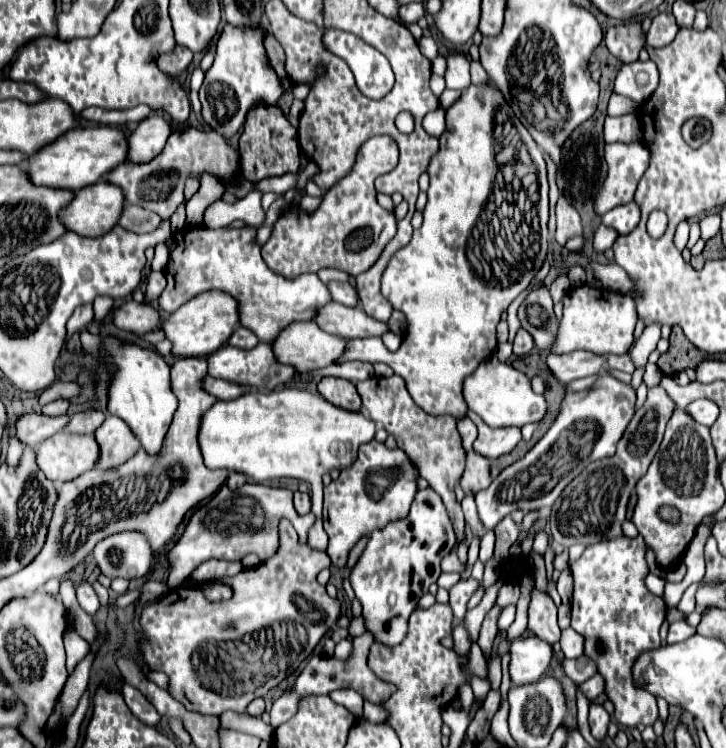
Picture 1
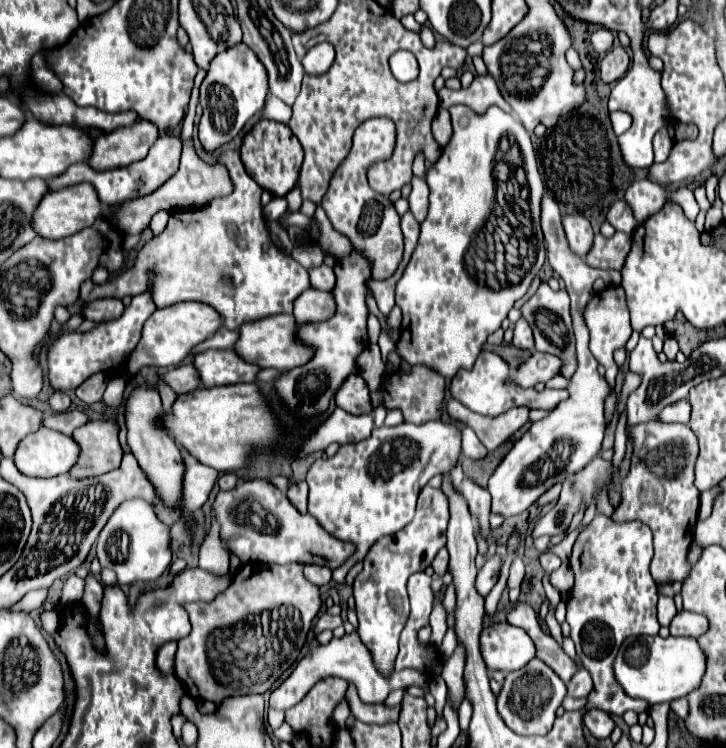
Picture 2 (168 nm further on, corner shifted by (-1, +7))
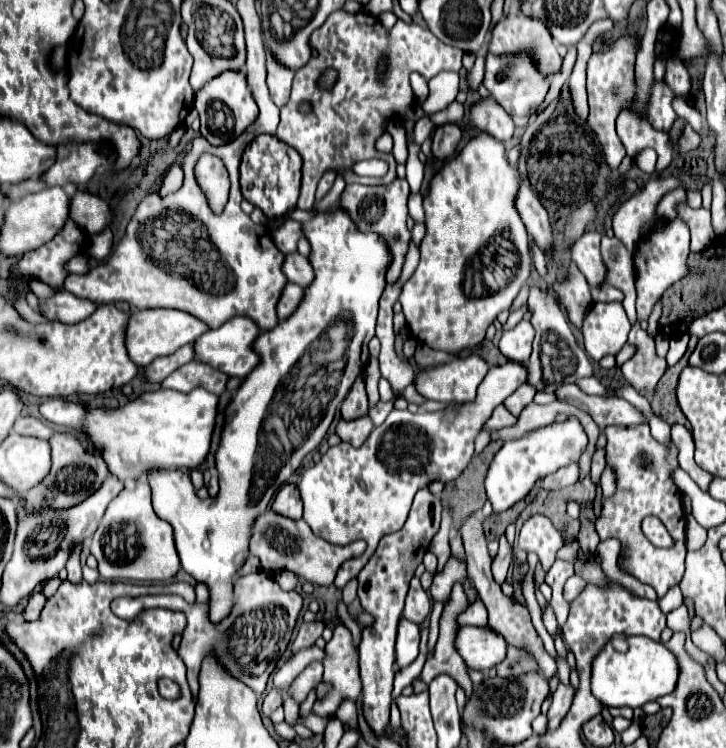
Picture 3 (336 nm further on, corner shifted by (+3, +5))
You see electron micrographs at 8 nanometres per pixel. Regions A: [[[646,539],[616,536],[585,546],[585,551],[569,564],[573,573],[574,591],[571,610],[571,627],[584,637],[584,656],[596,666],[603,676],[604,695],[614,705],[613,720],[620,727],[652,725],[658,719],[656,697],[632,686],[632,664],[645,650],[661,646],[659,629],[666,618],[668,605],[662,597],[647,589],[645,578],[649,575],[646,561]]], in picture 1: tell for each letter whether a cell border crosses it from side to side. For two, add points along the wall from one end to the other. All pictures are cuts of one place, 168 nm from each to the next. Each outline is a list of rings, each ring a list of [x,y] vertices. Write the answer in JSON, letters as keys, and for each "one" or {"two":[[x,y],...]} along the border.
{"A":"one"}

